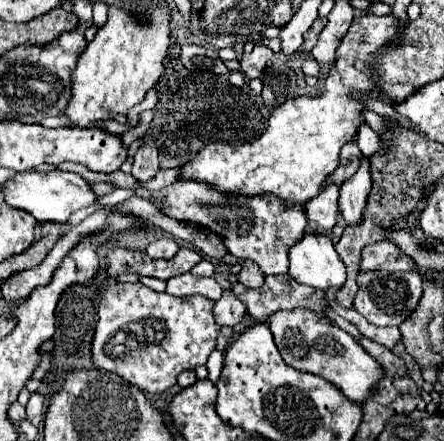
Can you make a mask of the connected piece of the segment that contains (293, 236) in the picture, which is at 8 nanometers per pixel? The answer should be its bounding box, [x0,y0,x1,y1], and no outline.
[57,162,306,275]

